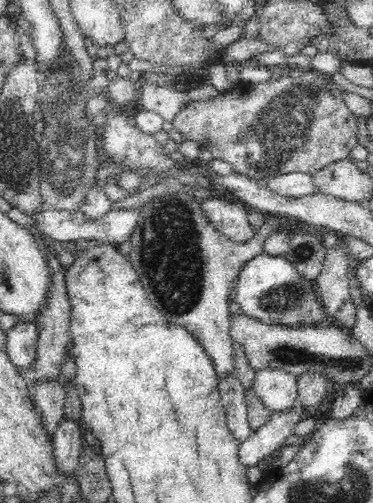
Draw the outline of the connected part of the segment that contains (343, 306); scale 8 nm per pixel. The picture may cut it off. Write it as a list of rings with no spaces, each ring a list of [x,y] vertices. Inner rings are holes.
[[[336,231],[335,235],[339,245],[326,253],[321,274],[315,279],[315,292],[320,306],[327,315],[339,319],[342,326],[353,328],[357,309],[349,292],[347,256],[350,254],[346,244],[342,242],[345,235]]]

